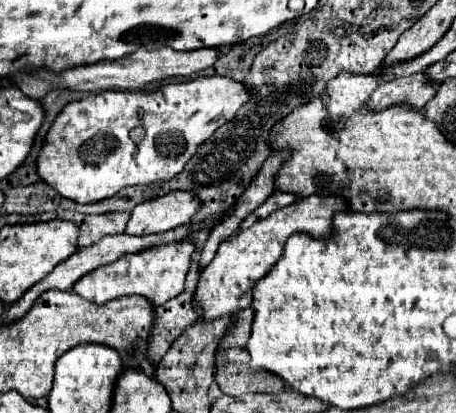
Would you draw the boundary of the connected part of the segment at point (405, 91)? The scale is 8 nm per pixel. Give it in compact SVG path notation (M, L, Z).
M414 73L410 77L398 77L382 83L374 95L370 95L370 109L382 111L390 105L406 105L420 111L438 91L440 83L428 83L424 73Z

